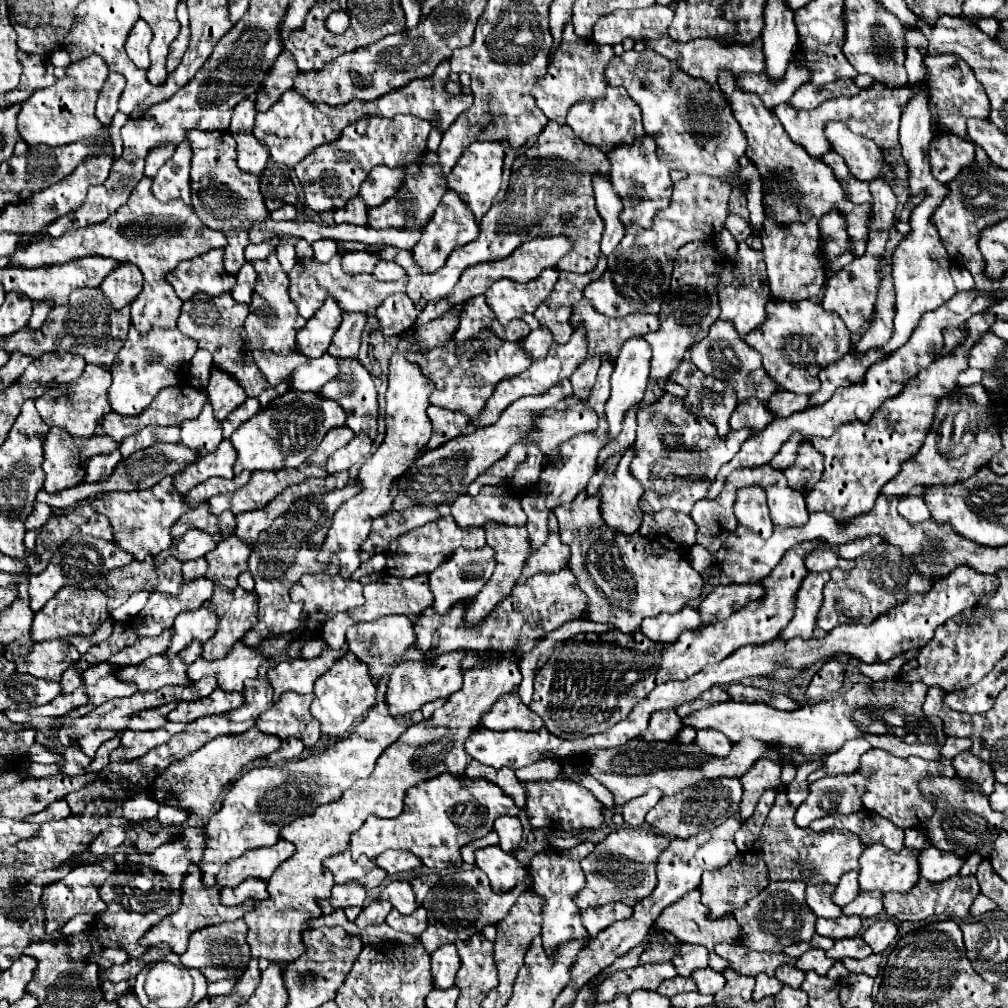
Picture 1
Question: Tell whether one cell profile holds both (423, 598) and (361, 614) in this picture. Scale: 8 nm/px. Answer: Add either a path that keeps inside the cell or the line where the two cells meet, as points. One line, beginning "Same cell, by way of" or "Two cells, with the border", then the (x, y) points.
Same cell, by way of (391, 602)

